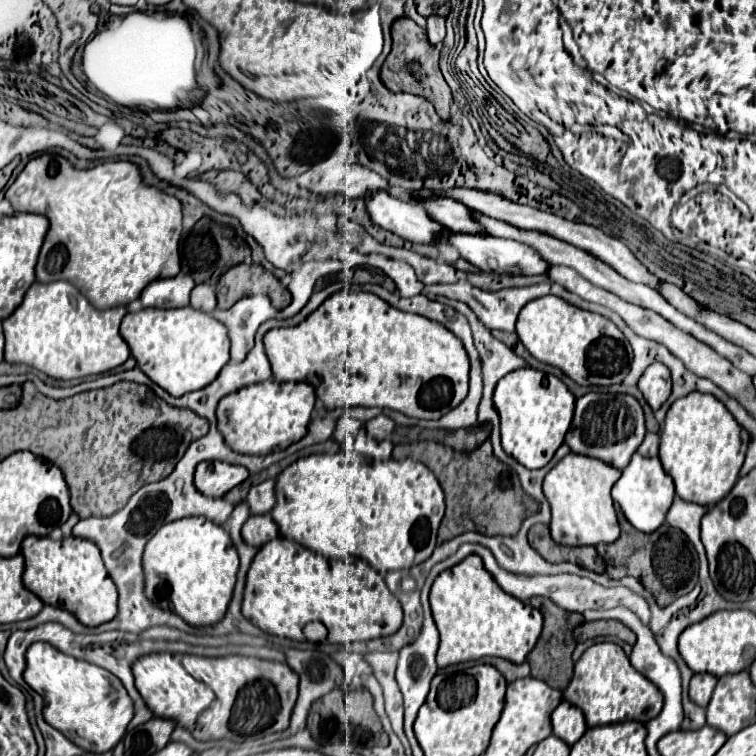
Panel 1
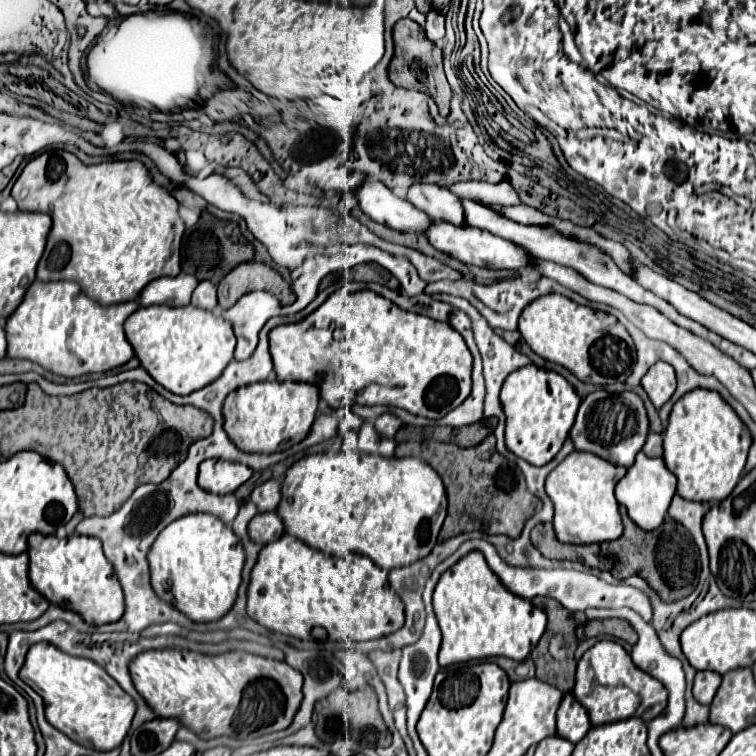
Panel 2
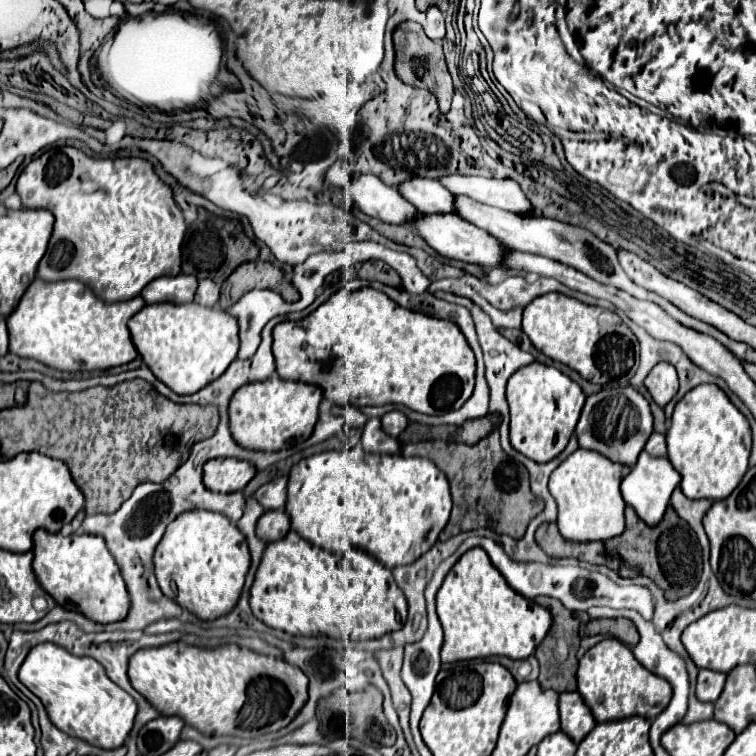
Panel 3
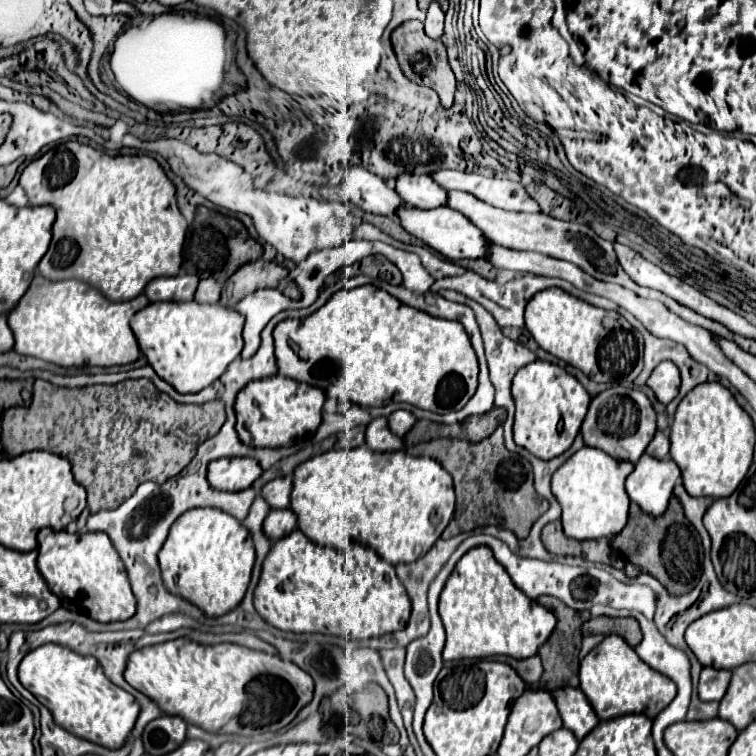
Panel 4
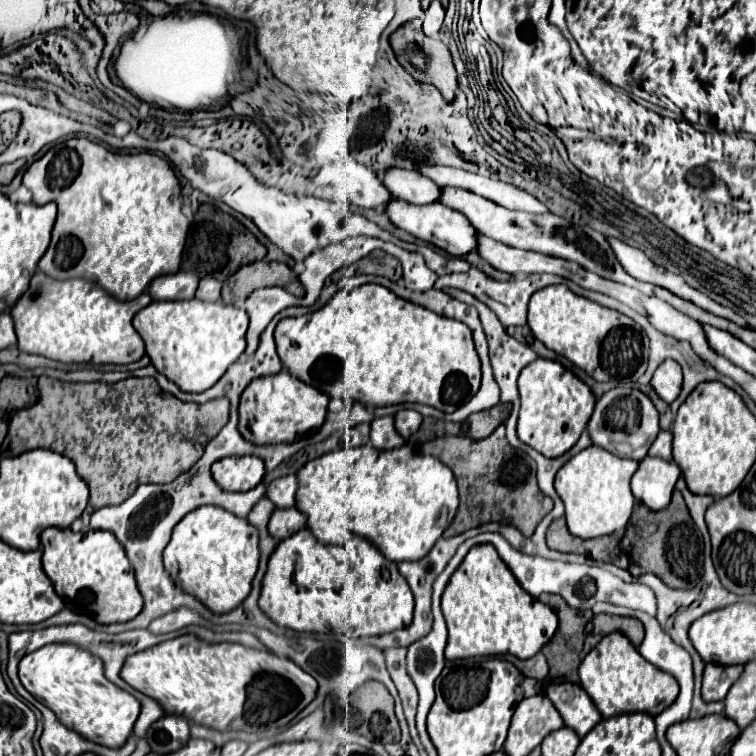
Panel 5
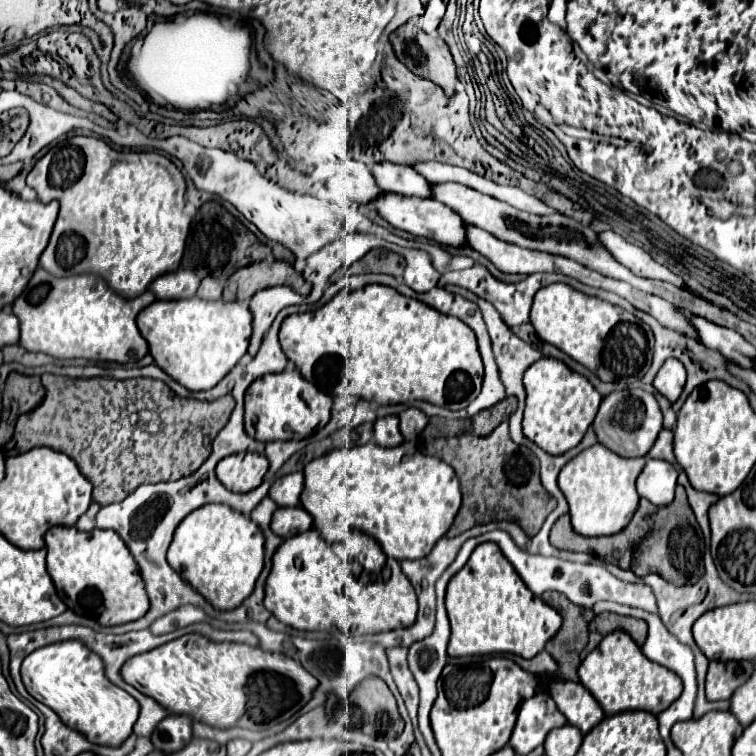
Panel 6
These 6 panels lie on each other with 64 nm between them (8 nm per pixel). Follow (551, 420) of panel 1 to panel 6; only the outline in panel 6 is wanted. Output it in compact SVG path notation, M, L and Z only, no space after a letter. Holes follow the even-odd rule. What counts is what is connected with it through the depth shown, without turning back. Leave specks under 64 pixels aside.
M544 356L534 362L524 374L526 410L524 410L524 436L536 442L542 450L558 456L580 444L600 408L602 396L588 382L588 378L572 372L564 362Z

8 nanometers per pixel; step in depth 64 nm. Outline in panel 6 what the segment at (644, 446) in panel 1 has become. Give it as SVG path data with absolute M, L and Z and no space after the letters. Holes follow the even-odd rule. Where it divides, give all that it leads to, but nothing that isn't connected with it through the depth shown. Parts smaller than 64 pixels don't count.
M662 430L658 434L658 440L656 444L652 446L652 450L648 452L648 458L660 458L660 460L666 460L666 462L676 462L676 456L674 456L674 434L672 430Z

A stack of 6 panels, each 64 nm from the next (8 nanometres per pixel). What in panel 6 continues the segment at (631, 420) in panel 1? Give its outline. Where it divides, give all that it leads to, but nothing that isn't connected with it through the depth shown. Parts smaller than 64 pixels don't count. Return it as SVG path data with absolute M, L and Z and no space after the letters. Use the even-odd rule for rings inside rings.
M632 388L632 390L618 390L608 394L598 410L598 416L594 420L594 430L596 436L602 444L606 444L612 452L624 456L624 458L634 458L634 456L646 456L652 444L656 442L658 432L662 430L662 410L656 402L656 398L642 390L642 388Z

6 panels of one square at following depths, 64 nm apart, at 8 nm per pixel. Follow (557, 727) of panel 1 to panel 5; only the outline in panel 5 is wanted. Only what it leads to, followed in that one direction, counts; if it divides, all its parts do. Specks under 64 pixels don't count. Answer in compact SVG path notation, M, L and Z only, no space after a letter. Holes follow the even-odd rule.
M550 684L546 688L546 694L564 718L564 724L576 730L580 738L584 738L602 720L602 714L580 684Z

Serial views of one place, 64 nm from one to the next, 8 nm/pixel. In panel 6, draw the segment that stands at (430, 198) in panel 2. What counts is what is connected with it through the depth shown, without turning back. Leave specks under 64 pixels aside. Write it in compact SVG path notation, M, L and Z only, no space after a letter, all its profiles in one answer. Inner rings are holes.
M374 164L372 174L376 178L376 184L384 192L396 192L404 196L430 196L430 184L424 176L420 176L412 166L402 164Z

